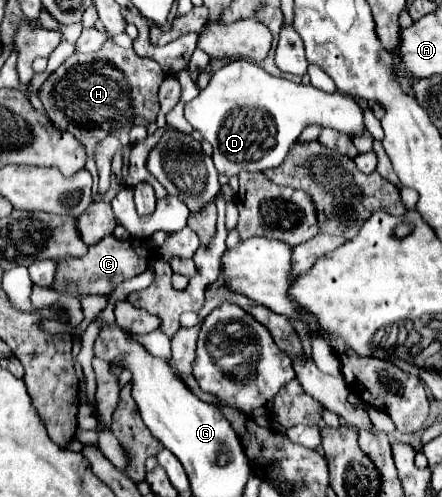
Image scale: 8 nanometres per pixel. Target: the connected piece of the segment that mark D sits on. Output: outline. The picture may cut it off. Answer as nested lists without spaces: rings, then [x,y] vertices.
[[[232,59],[218,69],[200,95],[184,105],[184,115],[212,145],[214,167],[226,177],[242,171],[266,171],[280,165],[296,137],[308,125],[330,127],[352,137],[366,131],[364,109],[354,97],[272,77],[250,59]]]

